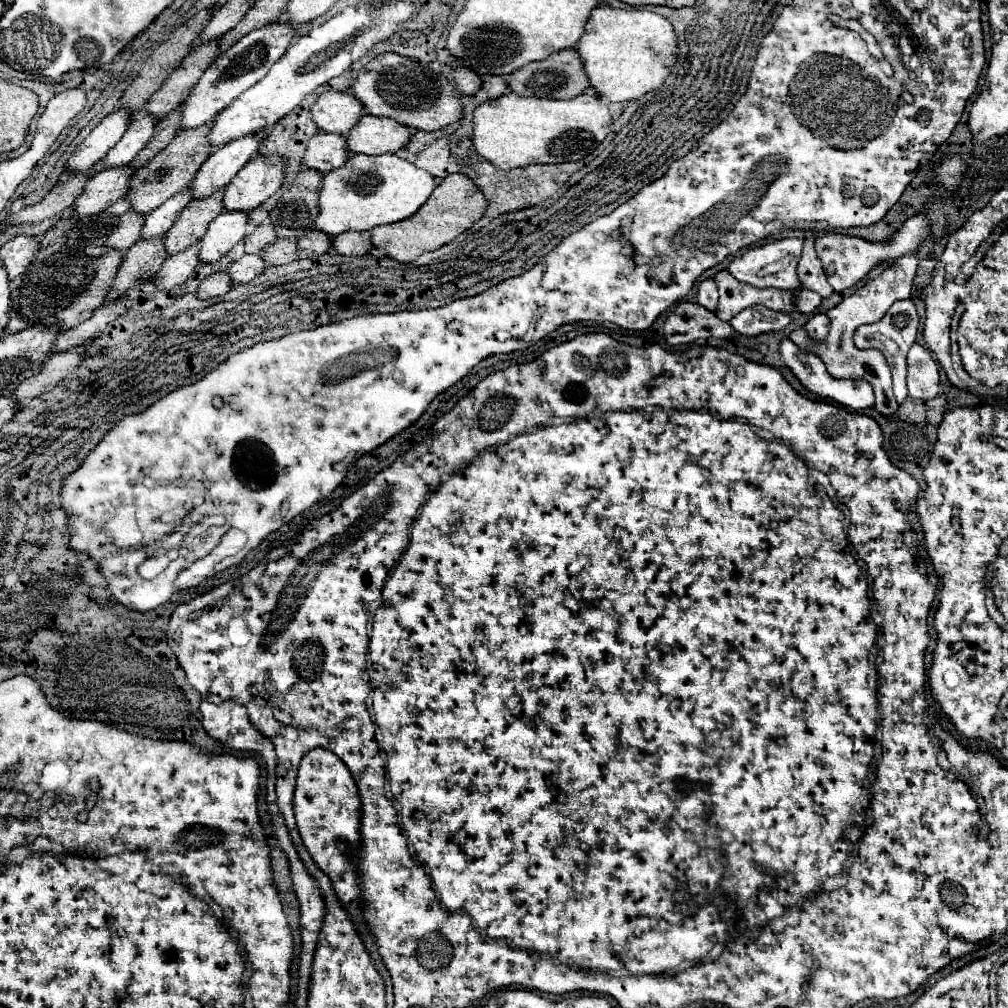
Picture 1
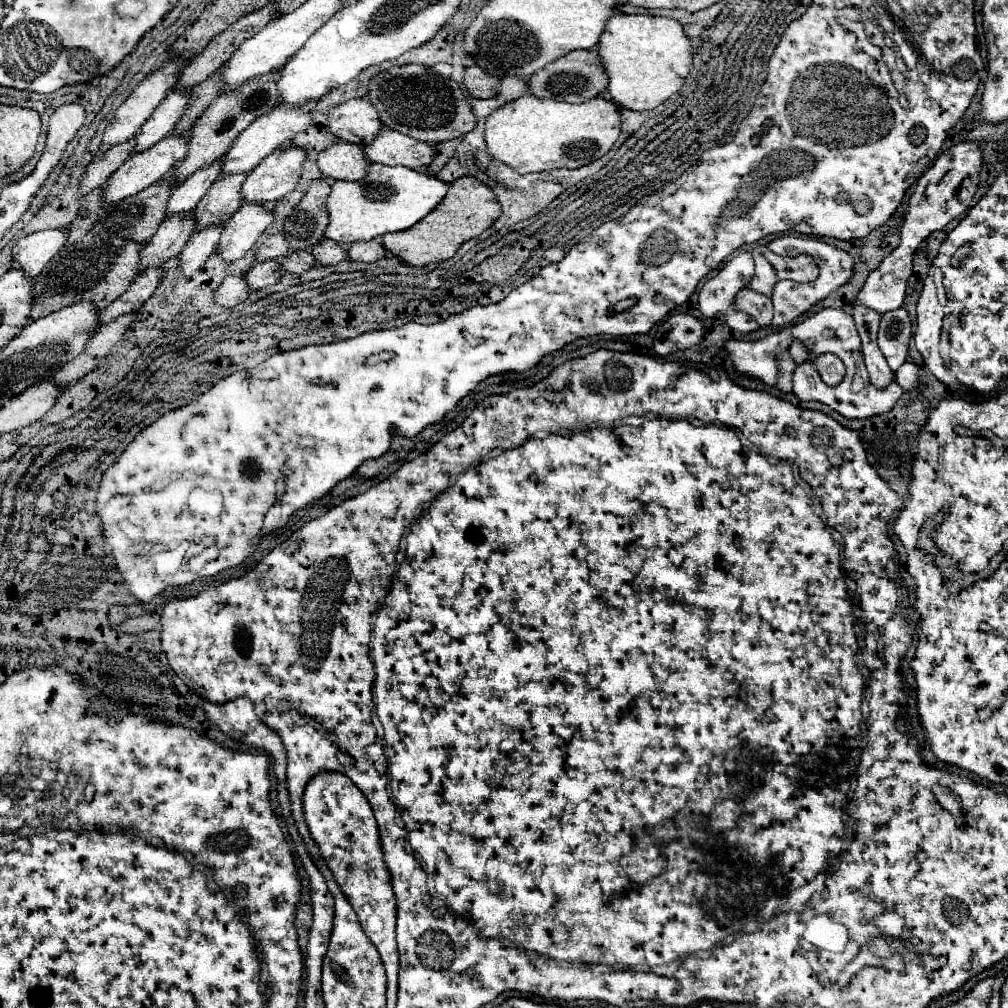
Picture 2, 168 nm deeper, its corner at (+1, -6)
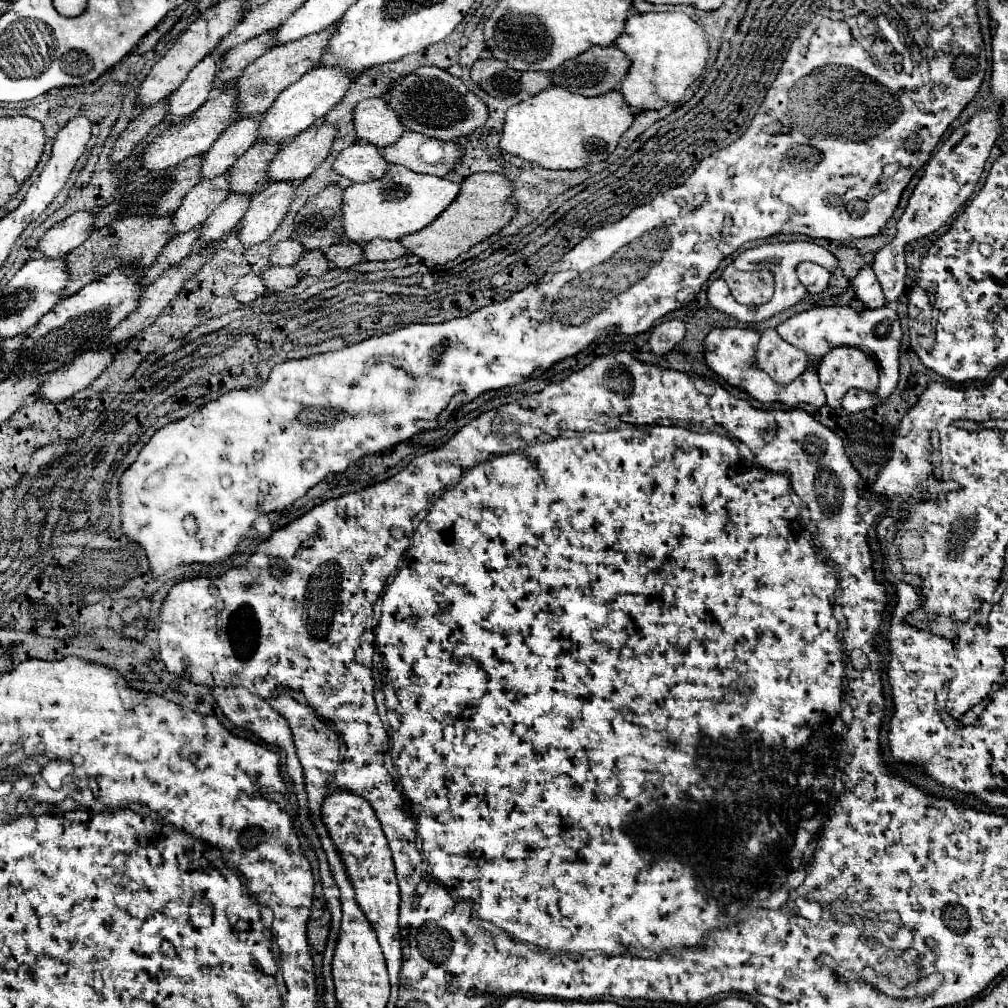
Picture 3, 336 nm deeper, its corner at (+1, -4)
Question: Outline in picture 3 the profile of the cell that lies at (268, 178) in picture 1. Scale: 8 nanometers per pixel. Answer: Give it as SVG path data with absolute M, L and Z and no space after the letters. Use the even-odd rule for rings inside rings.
M317 123L285 143L267 167L267 181L303 181L327 157L335 139L331 125Z

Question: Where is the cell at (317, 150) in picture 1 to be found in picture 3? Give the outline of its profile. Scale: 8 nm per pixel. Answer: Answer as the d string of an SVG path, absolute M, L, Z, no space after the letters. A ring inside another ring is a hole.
M353 143L343 149L333 161L333 171L347 177L353 183L365 183L379 179L387 169L387 161L381 157L379 149L371 143Z

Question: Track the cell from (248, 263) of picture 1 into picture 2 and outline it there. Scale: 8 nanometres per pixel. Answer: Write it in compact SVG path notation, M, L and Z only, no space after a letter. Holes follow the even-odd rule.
M265 261L255 265L249 273L245 273L247 285L251 289L265 289L269 285L275 285L283 277L283 271L277 261Z

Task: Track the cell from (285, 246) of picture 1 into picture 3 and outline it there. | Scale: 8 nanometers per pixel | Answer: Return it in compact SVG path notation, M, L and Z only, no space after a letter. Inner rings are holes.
M315 249L315 251L307 251L295 265L303 275L323 275L329 271L329 261L323 255L323 251Z

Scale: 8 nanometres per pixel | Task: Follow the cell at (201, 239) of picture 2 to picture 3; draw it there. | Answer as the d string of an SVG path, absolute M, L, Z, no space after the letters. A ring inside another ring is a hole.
M229 195L223 203L217 205L215 213L211 213L207 221L201 225L199 241L209 243L209 241L219 241L225 235L229 235L239 223L239 219L243 217L243 213L247 211L247 205L249 205L249 197Z

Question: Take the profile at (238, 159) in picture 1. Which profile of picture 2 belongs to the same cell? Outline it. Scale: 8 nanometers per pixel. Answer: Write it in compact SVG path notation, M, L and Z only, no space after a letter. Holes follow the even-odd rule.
M303 103L303 107L275 107L273 111L255 119L231 145L231 149L223 155L223 175L231 173L249 173L257 167L261 159L271 155L277 147L291 141L299 131L311 125L311 103Z

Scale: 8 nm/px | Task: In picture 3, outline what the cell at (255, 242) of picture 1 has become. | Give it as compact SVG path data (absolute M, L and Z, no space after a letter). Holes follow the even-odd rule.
M283 239L283 241L277 241L273 245L269 263L271 265L295 265L295 261L299 261L299 257L303 253L305 253L303 245L299 245L293 239Z

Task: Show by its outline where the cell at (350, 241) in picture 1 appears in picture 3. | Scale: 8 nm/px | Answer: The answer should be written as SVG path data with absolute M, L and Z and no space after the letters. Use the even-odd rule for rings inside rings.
M369 241L363 247L363 255L367 261L391 261L399 259L407 253L399 241Z

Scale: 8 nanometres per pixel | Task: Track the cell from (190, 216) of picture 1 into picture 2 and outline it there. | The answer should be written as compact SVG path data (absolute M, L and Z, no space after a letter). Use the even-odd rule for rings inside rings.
M227 175L227 179L217 179L211 185L195 211L197 229L227 221L243 205L241 183L245 179L247 175Z

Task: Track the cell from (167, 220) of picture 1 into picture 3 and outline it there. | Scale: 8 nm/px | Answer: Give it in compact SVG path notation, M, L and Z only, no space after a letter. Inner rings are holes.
M255 117L255 121L239 121L239 125L227 127L211 149L203 153L201 179L213 179L227 173L237 157L255 143L255 125L259 121L261 117Z

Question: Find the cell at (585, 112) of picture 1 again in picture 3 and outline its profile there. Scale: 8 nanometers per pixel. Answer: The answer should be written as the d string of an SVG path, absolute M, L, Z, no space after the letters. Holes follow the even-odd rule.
M549 87L507 109L499 147L545 169L579 169L605 161L631 123L633 111L619 91L583 97L567 89Z

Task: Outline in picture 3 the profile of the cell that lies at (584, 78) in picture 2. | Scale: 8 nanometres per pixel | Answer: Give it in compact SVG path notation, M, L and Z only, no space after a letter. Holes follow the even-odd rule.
M591 47L589 51L581 53L579 57L565 61L561 67L551 71L551 81L555 87L563 87L571 93L579 93L585 97L603 95L611 89L617 89L629 69L629 59L617 47Z

